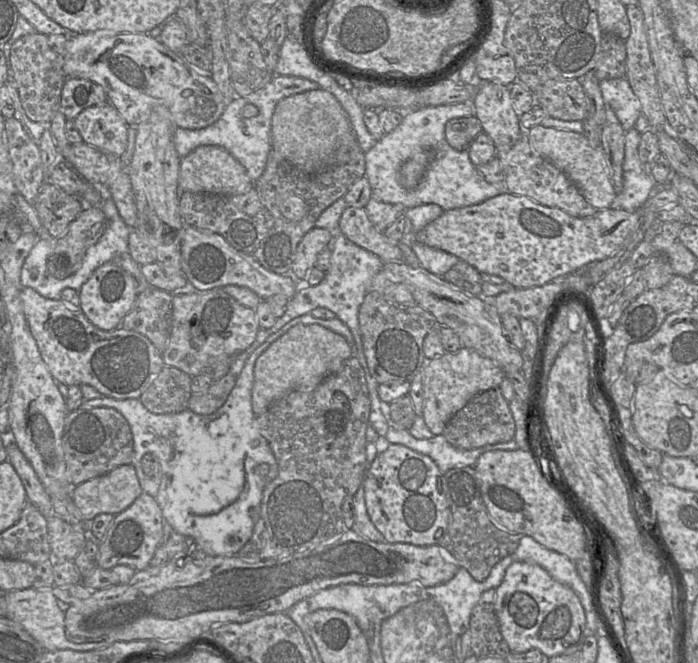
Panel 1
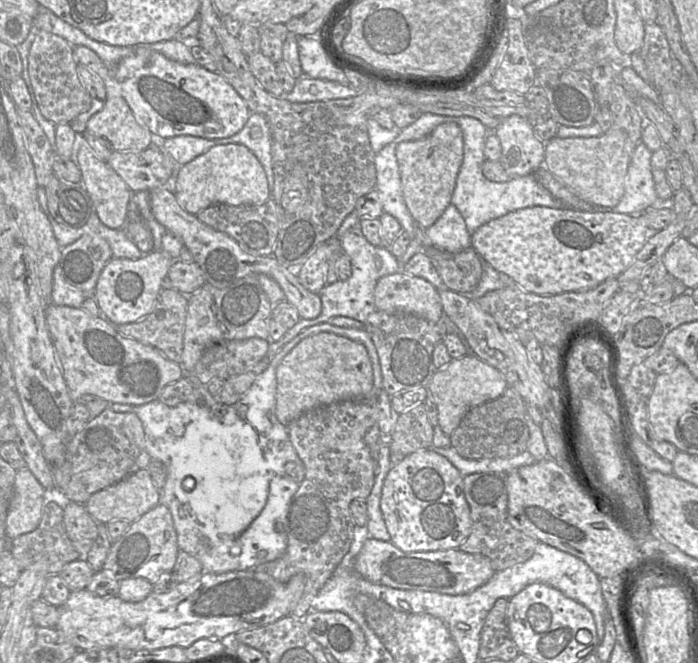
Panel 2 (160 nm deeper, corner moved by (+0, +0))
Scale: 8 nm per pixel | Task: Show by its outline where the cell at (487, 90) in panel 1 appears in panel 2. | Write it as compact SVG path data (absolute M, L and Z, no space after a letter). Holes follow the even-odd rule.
M518 115L501 119L494 134L502 147L499 161L511 177L533 174L543 166L545 142L536 136L528 120Z

